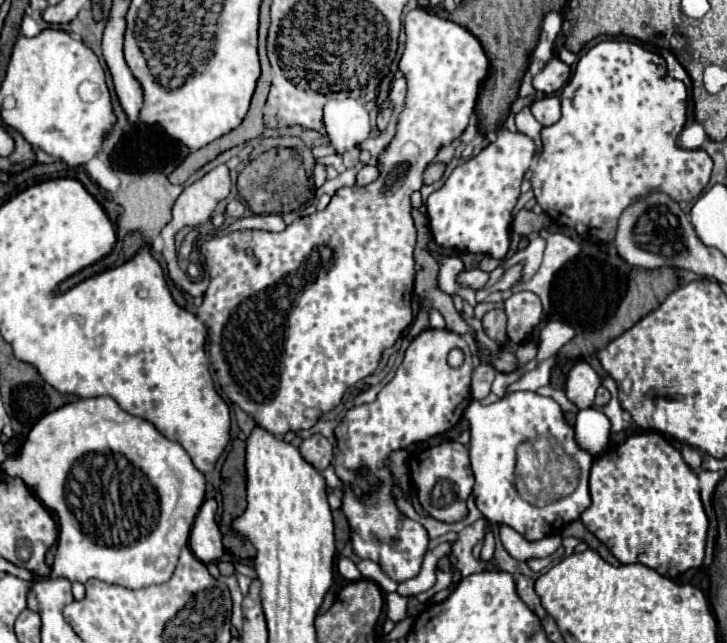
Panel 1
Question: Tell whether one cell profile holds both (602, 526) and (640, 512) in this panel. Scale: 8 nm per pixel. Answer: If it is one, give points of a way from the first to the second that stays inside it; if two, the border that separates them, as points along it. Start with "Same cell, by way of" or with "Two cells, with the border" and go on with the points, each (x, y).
Same cell, by way of (624, 530)

